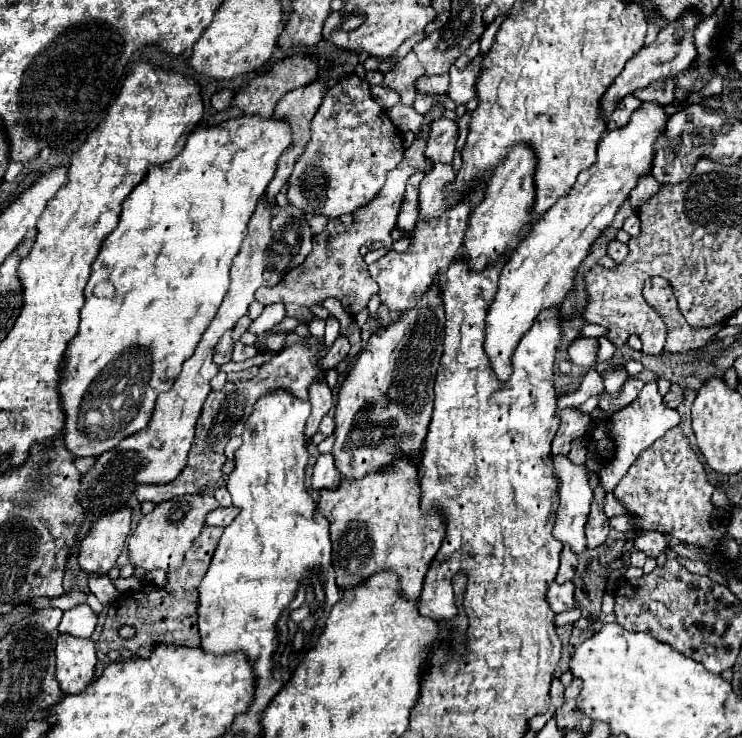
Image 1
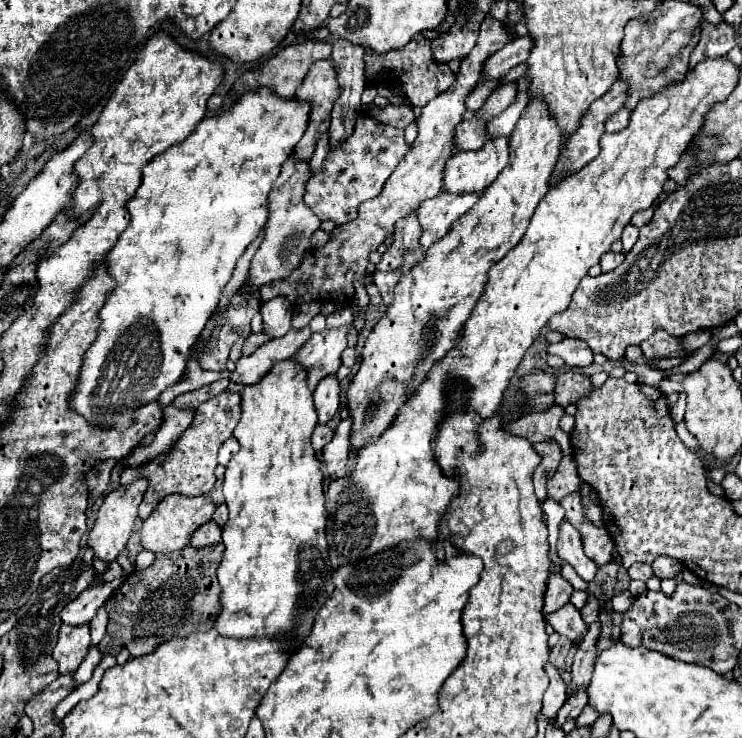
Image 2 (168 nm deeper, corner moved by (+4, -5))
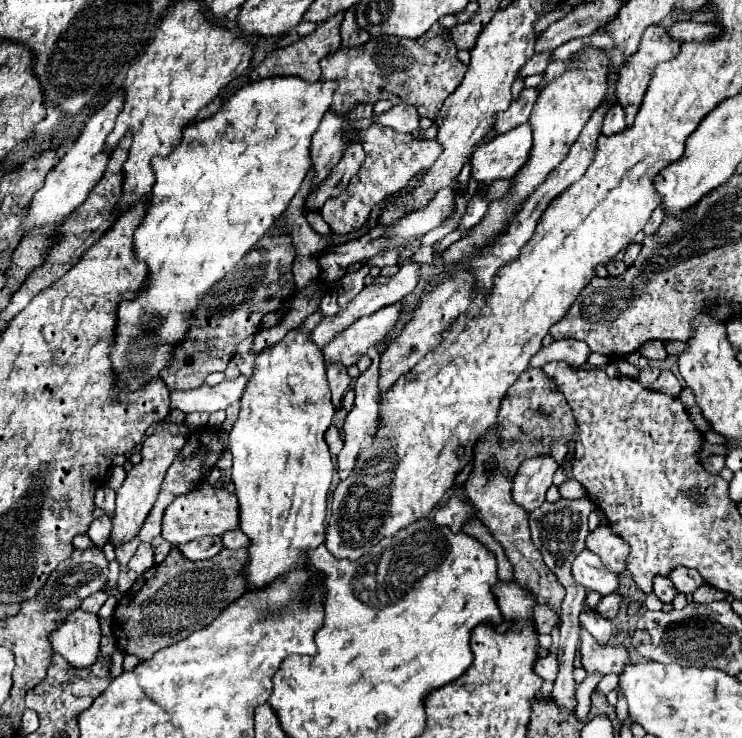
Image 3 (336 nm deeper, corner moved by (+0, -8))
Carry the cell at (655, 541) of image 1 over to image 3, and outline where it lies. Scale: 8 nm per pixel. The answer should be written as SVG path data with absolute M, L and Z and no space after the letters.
M677 566L677 568L669 574L669 580L673 582L673 586L675 586L679 592L685 592L685 594L691 594L697 586L703 584L703 578L699 576L699 572L689 570L689 568L683 568L683 566Z

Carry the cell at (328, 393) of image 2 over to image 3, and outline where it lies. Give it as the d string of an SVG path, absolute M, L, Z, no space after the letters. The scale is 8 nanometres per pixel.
M329 364L327 366L327 380L329 380L329 390L331 390L331 402L333 402L335 410L339 410L343 394L351 384L347 368L343 368L339 364Z

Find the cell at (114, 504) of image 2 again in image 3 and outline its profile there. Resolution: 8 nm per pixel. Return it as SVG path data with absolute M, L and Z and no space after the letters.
M159 422L159 424L153 424L151 430L147 432L143 444L141 444L141 456L143 460L139 464L135 464L129 472L127 472L127 478L123 482L123 486L117 490L117 508L115 508L115 514L113 514L113 528L111 528L111 536L109 536L109 544L111 546L121 546L129 540L133 540L147 514L149 514L149 508L151 504L155 504L155 496L159 494L159 486L163 482L163 476L167 472L167 468L171 466L171 460L175 456L175 452L179 452L183 440L187 438L187 432L191 432L189 426L185 424L171 424L171 422Z

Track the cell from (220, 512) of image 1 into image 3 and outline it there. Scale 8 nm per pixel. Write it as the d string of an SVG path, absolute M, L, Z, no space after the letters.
M205 536L195 542L187 542L187 544L179 546L183 556L187 556L189 560L207 560L207 558L215 556L221 548L223 548L223 542L219 536Z

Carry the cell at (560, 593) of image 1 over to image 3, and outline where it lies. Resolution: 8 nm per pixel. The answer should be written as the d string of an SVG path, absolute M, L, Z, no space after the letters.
M581 630L579 652L581 652L581 664L587 674L595 674L595 672L619 674L619 672L623 672L623 666L629 664L625 646L609 646L607 644L607 648L599 648L595 644L595 638L587 630Z

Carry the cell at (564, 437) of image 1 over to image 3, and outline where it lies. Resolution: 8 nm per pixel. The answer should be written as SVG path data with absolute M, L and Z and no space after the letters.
M549 454L523 462L513 478L513 500L527 512L539 508L545 502L545 492L553 484L557 468L559 464Z

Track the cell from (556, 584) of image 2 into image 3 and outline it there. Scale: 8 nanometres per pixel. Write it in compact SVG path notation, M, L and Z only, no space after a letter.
M537 604L533 612L533 620L535 620L535 628L541 634L551 634L551 630L559 624L559 616L555 608L551 608L549 604Z

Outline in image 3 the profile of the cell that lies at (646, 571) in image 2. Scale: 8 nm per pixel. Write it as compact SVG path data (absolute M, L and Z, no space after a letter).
M655 576L653 578L653 592L655 592L655 596L661 602L671 602L673 596L677 594L675 588L673 588L673 584L671 584L671 580L665 578L665 576Z

